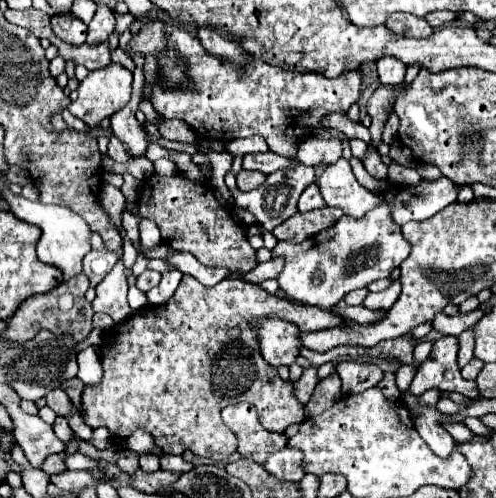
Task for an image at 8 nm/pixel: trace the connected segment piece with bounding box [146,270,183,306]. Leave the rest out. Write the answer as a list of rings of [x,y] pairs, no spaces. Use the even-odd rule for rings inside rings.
[[[177,270],[165,272],[163,278],[161,278],[161,282],[146,293],[149,304],[152,306],[165,304],[175,294],[175,290],[177,290],[177,286],[181,282],[181,276],[183,274],[177,272]]]

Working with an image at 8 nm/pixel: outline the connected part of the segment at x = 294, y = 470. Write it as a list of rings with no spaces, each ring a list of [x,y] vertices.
[[[283,448],[283,450],[279,450],[279,452],[275,452],[275,454],[269,456],[269,460],[265,464],[265,470],[271,476],[279,478],[279,480],[299,482],[305,476],[303,468],[299,466],[301,458],[303,456],[299,454],[299,450],[295,450],[295,448]]]

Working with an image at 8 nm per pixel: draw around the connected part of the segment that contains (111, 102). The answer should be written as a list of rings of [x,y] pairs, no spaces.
[[[115,62],[89,72],[87,78],[79,82],[79,96],[69,104],[69,112],[87,126],[97,126],[103,118],[109,118],[129,102],[131,80],[131,72]]]

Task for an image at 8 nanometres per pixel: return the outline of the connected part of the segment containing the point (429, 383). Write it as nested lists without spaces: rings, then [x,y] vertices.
[[[443,336],[433,342],[431,354],[419,366],[409,390],[411,394],[423,394],[425,390],[437,386],[443,392],[459,392],[467,398],[477,398],[479,390],[475,380],[465,380],[457,366],[457,338]]]

